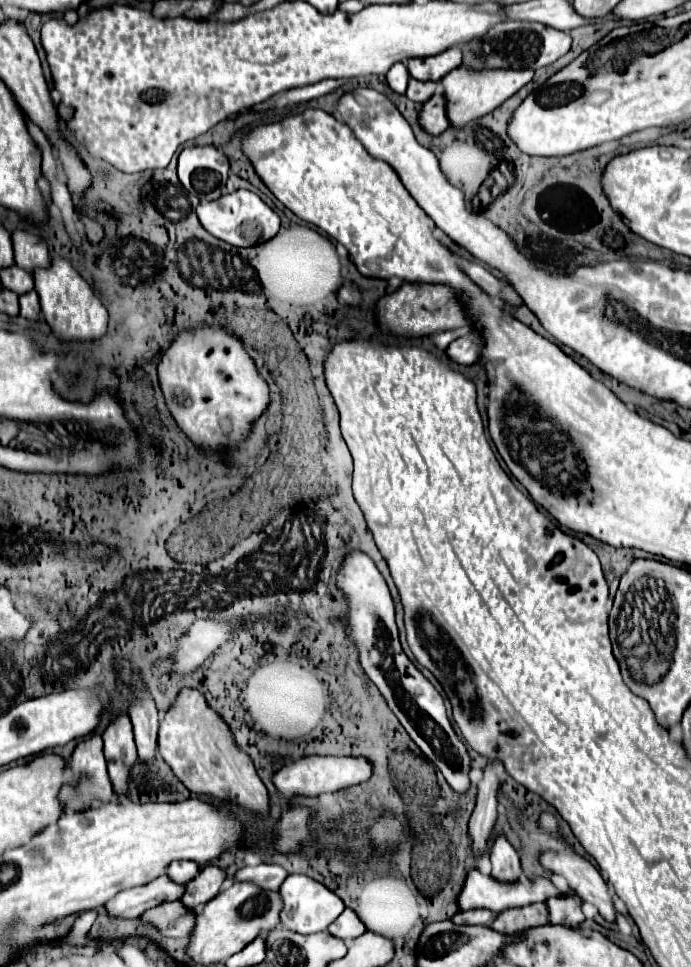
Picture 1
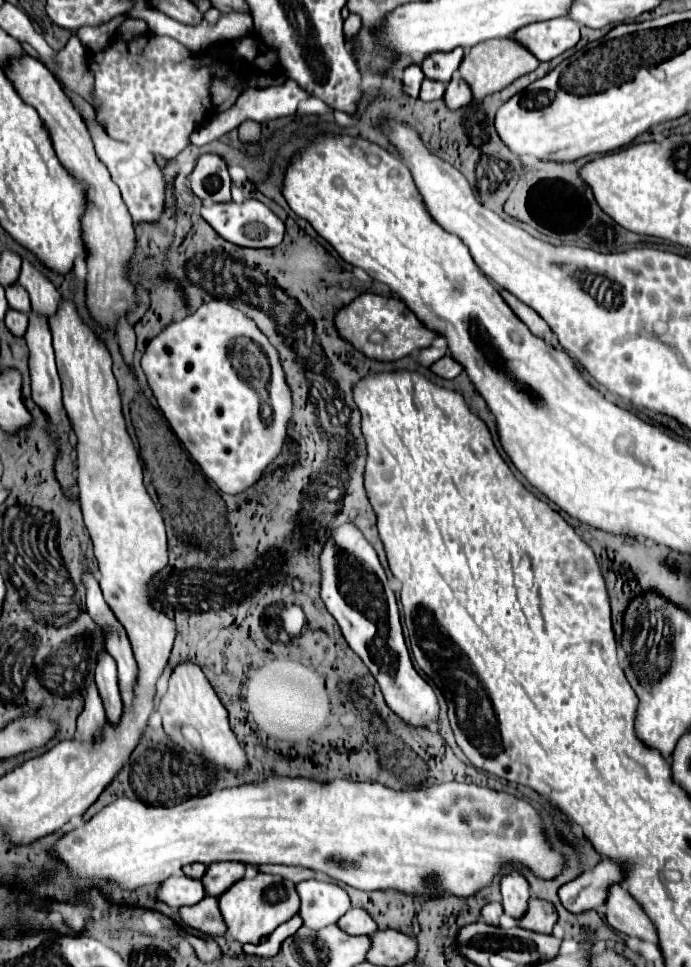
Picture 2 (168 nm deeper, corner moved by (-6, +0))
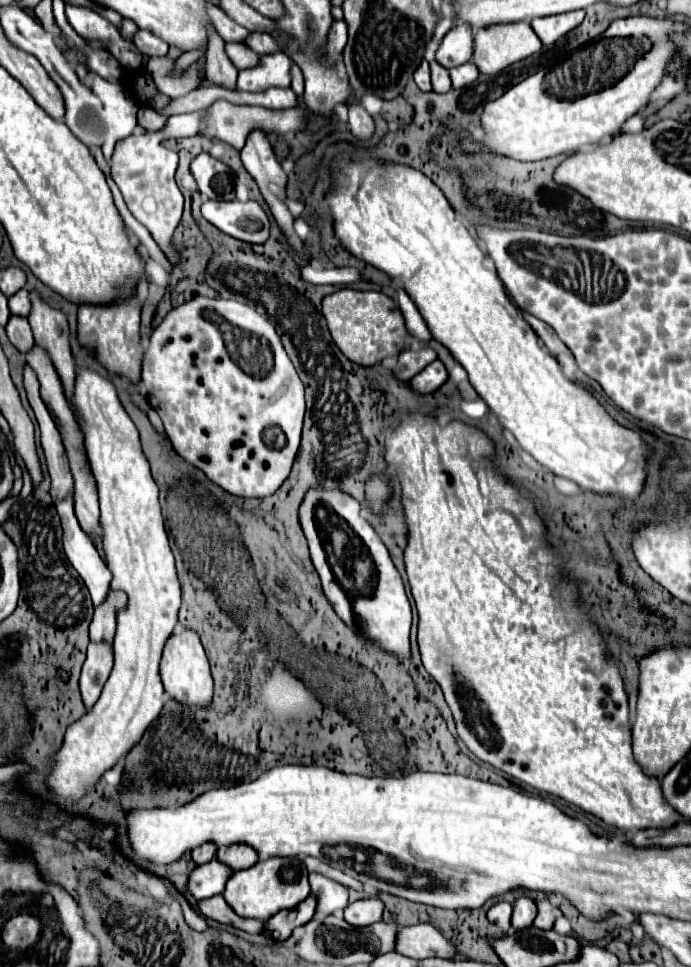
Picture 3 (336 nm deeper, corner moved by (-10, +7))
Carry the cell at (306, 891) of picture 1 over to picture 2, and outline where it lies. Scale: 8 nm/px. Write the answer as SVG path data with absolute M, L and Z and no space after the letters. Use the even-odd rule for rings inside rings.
M305 880L303 884L297 884L297 892L301 896L299 914L303 918L303 924L311 930L337 924L337 920L351 906L347 892L337 884Z

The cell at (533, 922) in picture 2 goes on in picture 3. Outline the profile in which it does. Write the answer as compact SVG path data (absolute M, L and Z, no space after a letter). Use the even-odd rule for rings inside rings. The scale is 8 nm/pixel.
M549 899L537 901L537 909L539 909L539 913L537 913L533 925L539 929L553 929L553 923L561 915L561 911L555 905L551 905Z

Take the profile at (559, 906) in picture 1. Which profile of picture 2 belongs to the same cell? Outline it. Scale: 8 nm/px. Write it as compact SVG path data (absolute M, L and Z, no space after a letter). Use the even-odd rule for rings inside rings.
M601 860L593 870L583 872L577 880L561 886L559 898L569 912L593 910L605 904L609 888L623 880L623 868L615 860Z

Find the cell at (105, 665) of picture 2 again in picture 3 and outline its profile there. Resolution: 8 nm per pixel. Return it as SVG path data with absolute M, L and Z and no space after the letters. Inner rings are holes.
M109 593L107 601L95 609L93 621L91 621L91 641L99 643L99 641L107 641L107 645L111 645L113 637L115 637L115 613L117 609L121 609L125 605L125 595L119 593Z

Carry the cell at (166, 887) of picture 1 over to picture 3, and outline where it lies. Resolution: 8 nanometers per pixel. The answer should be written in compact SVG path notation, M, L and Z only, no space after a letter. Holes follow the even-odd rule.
M213 859L213 861L199 865L191 871L189 881L187 881L187 889L197 901L207 899L211 895L223 893L229 877L231 877L231 869L227 869L227 865Z

